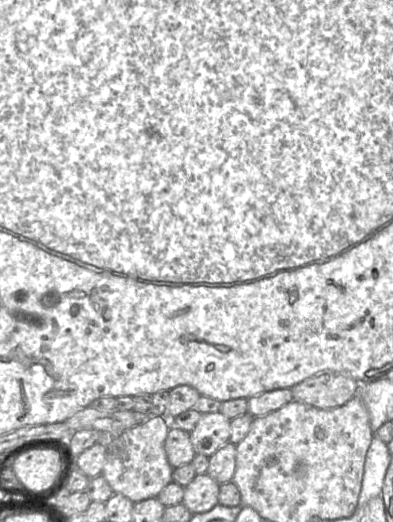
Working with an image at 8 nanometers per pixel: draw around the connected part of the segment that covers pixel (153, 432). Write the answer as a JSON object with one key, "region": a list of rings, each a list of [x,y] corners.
{"region":[[[148,416],[141,424],[124,431],[117,437],[106,439],[107,457],[101,475],[106,479],[114,494],[122,494],[133,503],[157,497],[172,481],[173,467],[165,452],[165,440],[170,429],[170,420],[165,416]]]}

